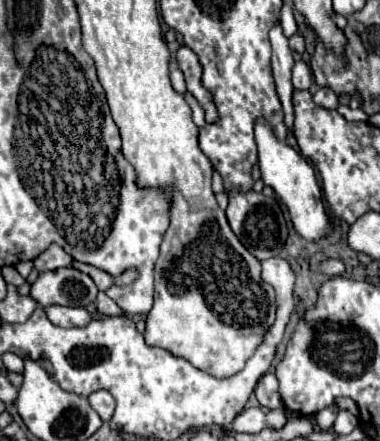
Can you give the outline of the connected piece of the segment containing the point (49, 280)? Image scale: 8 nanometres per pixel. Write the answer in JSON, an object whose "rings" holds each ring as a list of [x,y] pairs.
{"rings":[[[57,268],[53,272],[41,272],[39,278],[31,284],[29,296],[41,306],[87,306],[97,298],[95,282],[75,270],[75,268]]]}

